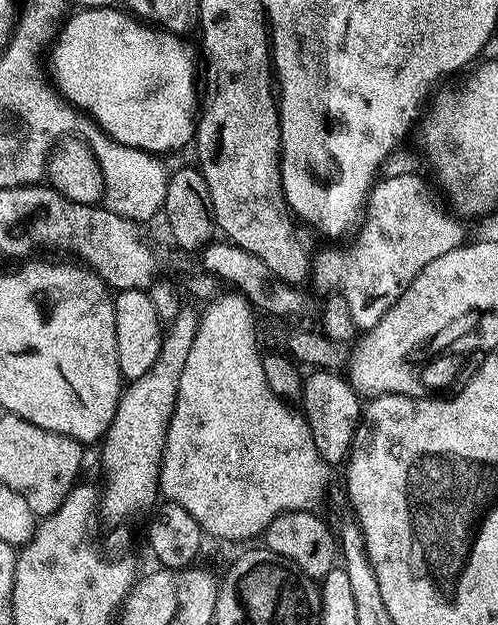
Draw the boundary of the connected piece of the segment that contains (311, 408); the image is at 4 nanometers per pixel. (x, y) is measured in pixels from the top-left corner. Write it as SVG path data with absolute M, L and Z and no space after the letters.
M311 370L304 377L300 407L307 419L308 426L321 461L329 466L343 464L351 452L353 437L362 416L362 399L351 382L333 370Z

